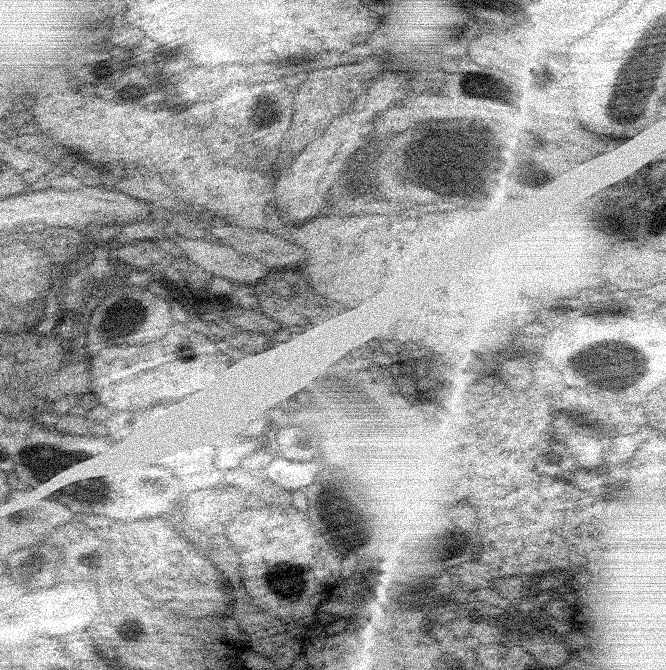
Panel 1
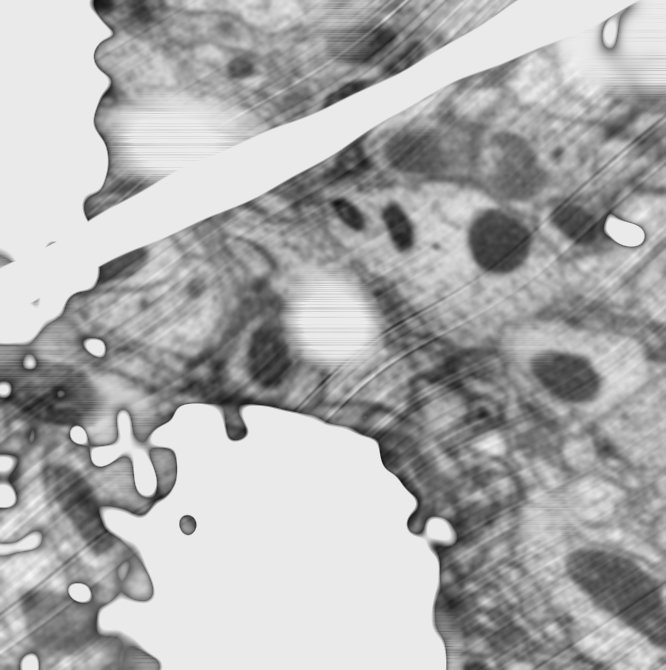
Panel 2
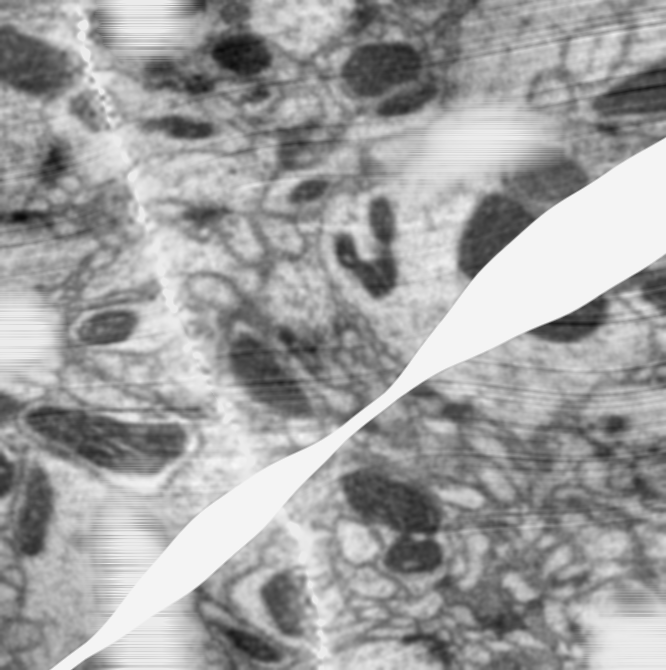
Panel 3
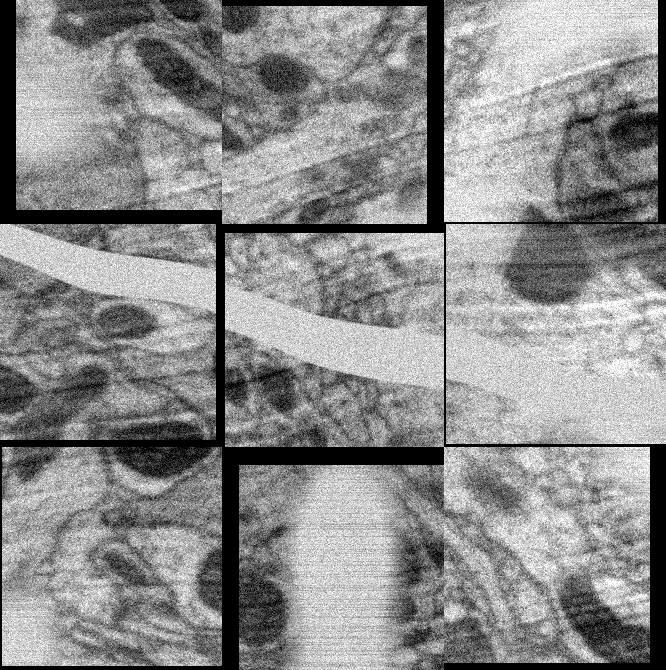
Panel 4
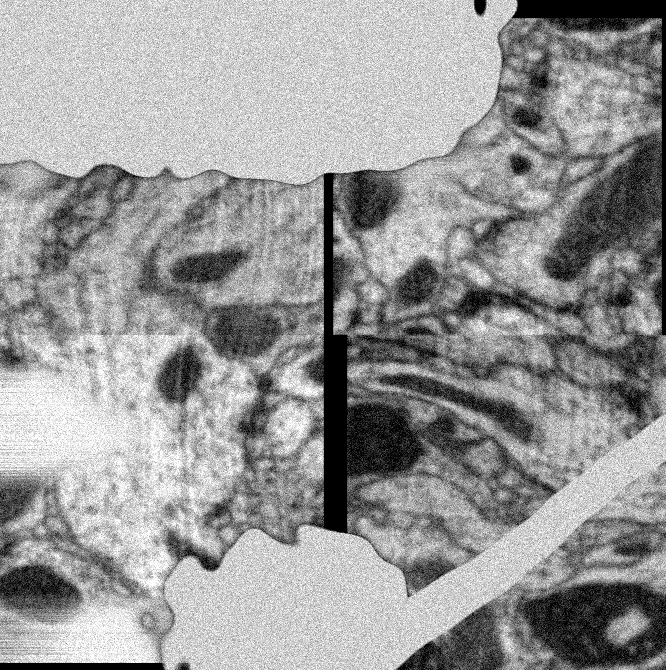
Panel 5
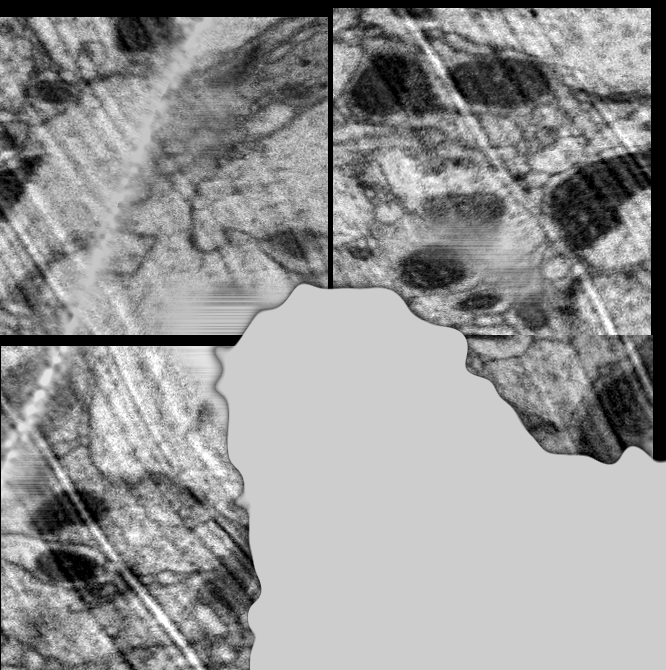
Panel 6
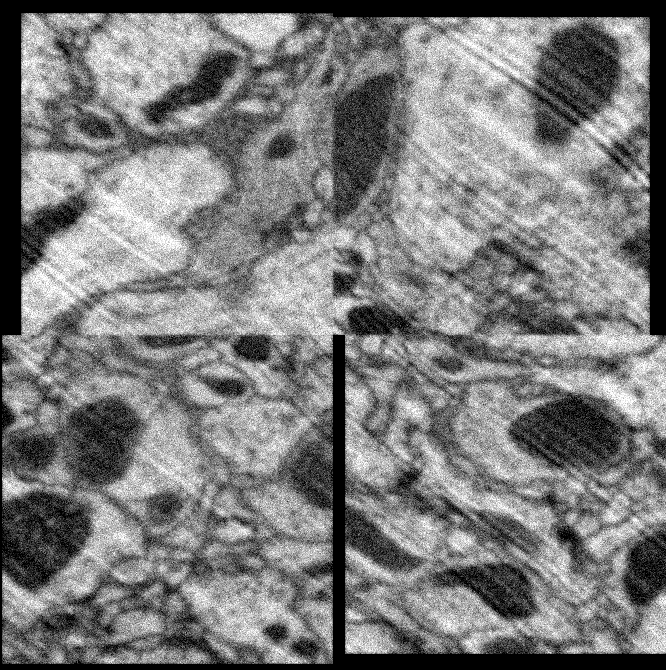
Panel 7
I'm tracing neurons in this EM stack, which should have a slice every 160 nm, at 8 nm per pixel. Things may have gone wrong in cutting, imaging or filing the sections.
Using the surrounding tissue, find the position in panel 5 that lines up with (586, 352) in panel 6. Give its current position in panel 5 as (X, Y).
(560, 157)

